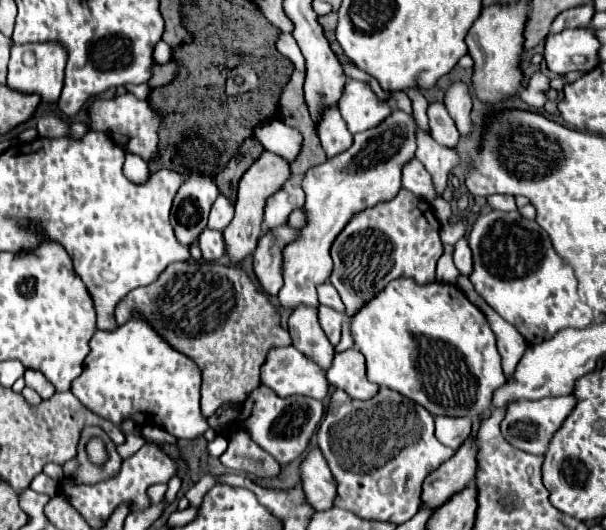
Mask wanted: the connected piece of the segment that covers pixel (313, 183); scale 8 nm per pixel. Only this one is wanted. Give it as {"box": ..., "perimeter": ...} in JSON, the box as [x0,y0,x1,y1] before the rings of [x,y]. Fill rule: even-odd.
{"box":[277,109,415,311],"perimeter":[[[395,109],[381,125],[359,133],[347,151],[327,159],[321,165],[311,167],[305,173],[301,181],[301,187],[307,195],[307,201],[303,205],[305,225],[297,231],[297,239],[281,249],[283,287],[277,295],[281,309],[293,311],[297,309],[297,305],[319,305],[315,285],[325,283],[331,275],[333,263],[329,249],[333,241],[357,213],[373,205],[391,201],[397,195],[397,191],[401,189],[401,167],[405,161],[413,159],[415,149],[415,121],[401,109]]]}

